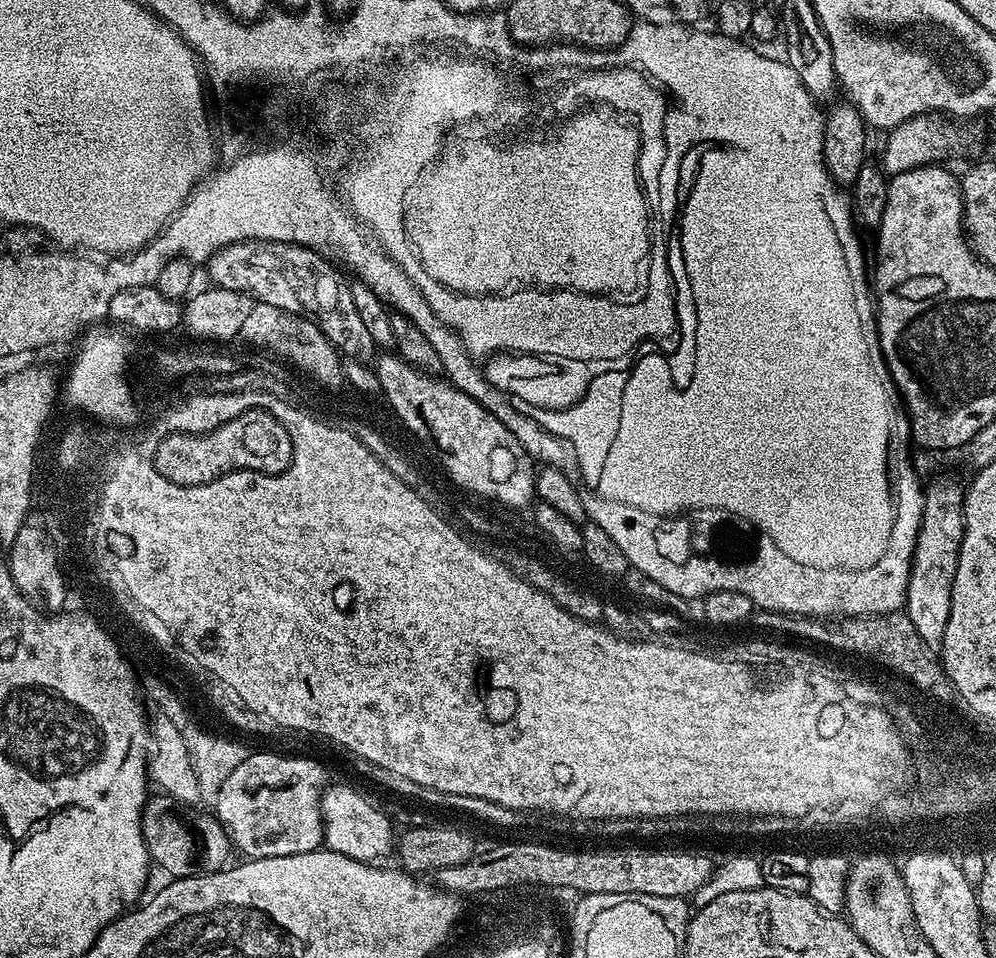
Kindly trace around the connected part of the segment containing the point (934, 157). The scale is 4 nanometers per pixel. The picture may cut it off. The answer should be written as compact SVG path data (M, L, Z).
M927 112L925 116L915 116L902 122L897 128L887 133L888 141L884 144L884 162L882 168L889 177L902 174L906 170L926 168L939 165L947 156L960 156L968 152L980 136L968 122L953 122L949 117L935 112Z

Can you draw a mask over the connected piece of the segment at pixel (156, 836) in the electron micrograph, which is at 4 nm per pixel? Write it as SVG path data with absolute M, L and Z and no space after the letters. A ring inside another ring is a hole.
M164 794L151 797L144 805L141 824L151 861L173 879L221 871L232 855L228 832L213 813L198 814L194 812L196 810L181 813L180 809L181 805L176 800Z

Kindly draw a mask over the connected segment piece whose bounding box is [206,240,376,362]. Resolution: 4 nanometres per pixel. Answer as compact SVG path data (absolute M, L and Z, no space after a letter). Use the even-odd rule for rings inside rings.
M243 240L215 252L206 261L207 268L212 279L209 281L215 287L244 292L253 301L261 300L261 305L277 312L304 312L300 314L319 324L330 343L347 359L368 362L375 357L376 347L359 317L351 285L333 261L319 256L314 249L282 242Z

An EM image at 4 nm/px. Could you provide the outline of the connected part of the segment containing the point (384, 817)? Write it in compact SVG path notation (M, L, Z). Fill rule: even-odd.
M344 784L325 787L320 799L322 822L324 823L323 847L329 852L346 854L346 858L354 858L365 862L379 861L379 856L390 853L394 848L392 828L394 820L388 812L375 808L356 788Z

